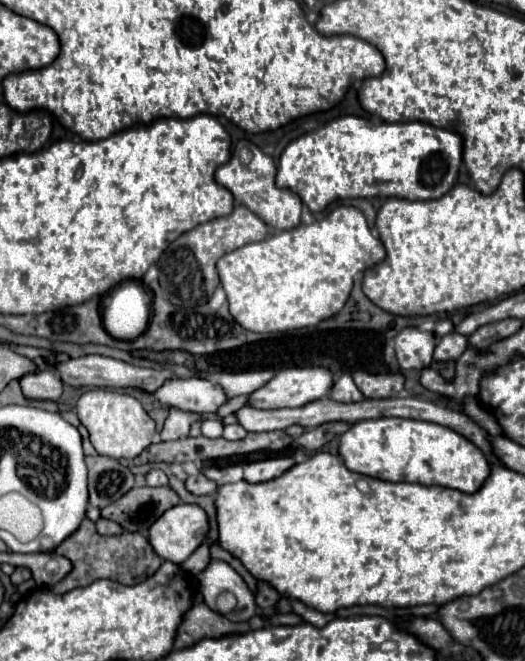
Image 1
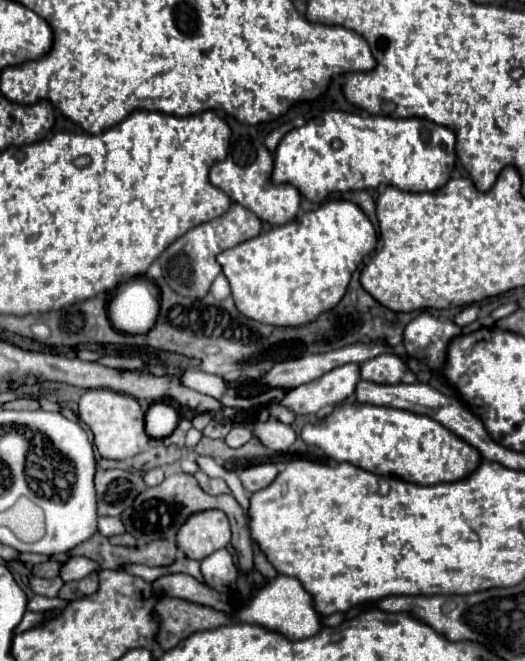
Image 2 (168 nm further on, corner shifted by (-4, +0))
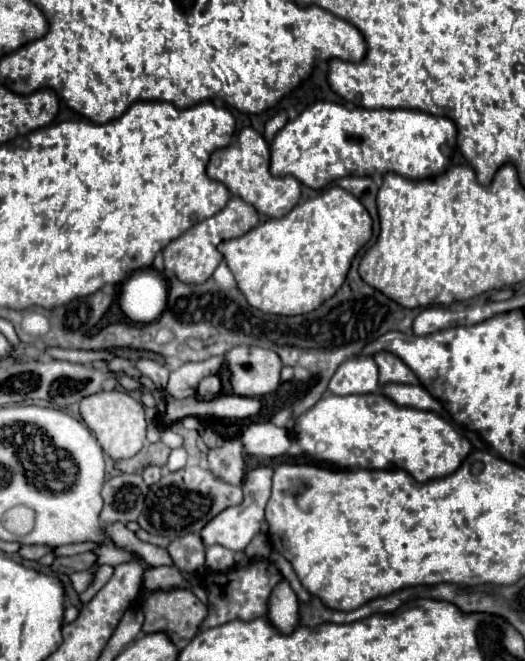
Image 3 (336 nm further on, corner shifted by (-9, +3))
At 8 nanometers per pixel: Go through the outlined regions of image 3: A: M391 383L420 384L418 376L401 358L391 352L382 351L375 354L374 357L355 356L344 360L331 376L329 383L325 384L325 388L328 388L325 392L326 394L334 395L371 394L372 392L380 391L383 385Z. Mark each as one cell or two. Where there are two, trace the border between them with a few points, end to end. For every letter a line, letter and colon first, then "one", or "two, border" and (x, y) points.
A: two, border (374, 357), (373, 361), (377, 366), (378, 381), (382, 385)

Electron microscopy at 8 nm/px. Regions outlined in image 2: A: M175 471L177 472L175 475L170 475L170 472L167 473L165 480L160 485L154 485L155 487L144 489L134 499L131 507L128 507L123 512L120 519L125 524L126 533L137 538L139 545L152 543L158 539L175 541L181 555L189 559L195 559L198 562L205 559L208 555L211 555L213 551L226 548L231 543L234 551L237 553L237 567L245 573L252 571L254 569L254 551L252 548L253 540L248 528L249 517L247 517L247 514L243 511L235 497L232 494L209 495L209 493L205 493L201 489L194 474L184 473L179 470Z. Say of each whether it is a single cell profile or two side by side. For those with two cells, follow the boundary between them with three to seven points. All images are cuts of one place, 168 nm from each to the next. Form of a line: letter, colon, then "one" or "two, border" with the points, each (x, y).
A: two, border (175, 540), (178, 528), (191, 514), (219, 509), (228, 518), (230, 542)

